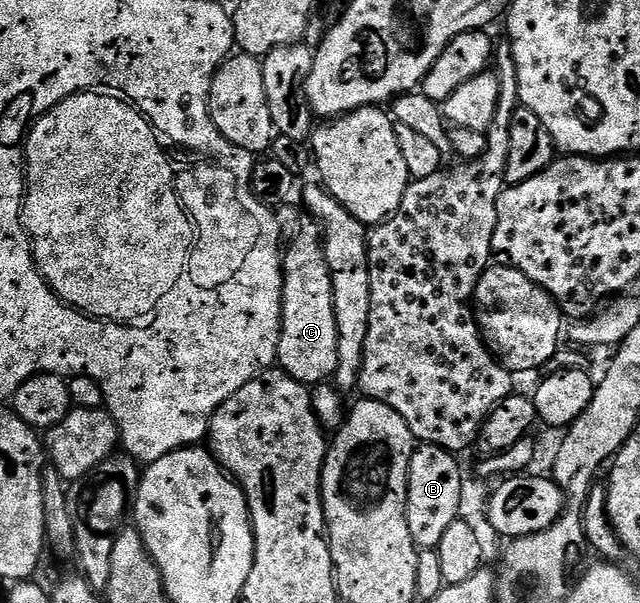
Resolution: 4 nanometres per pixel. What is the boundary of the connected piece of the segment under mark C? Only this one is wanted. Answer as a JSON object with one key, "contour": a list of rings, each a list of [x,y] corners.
{"contour":[[[309,221],[293,239],[293,244],[283,251],[283,289],[281,290],[281,336],[277,350],[277,363],[280,370],[286,371],[295,381],[306,385],[332,380],[337,373],[337,330],[335,329],[335,309],[331,273],[327,269],[325,245],[316,223]]]}

